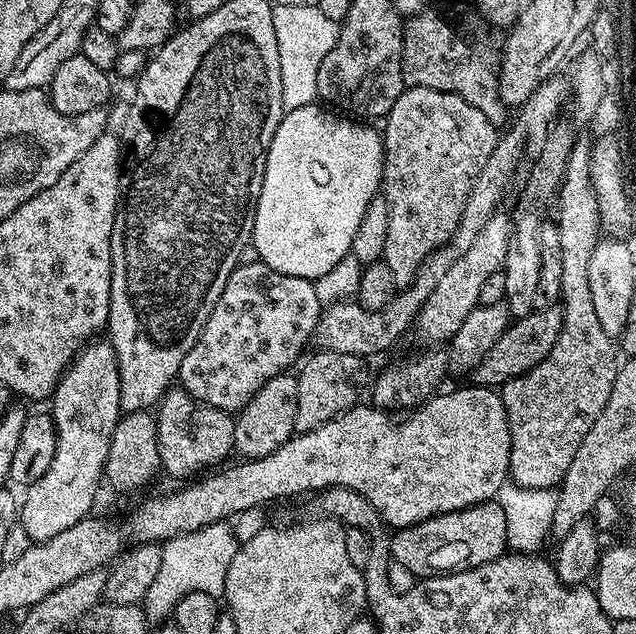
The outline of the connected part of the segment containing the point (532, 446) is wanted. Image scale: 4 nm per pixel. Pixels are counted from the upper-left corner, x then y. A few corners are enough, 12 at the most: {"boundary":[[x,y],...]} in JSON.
{"boundary":[[591,137],[558,200],[562,333],[500,388],[509,479],[557,489],[612,394],[588,258],[599,235]]}

